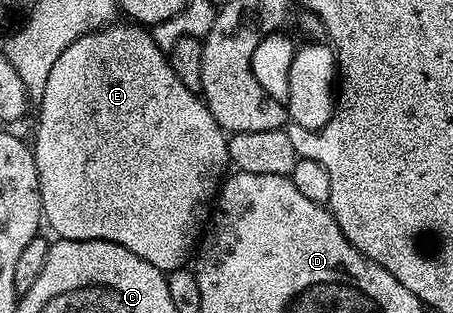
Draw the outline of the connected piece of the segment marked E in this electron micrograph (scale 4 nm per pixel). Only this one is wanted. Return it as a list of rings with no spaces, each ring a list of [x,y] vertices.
[[[118,20],[111,26],[92,30],[89,34],[83,34],[81,38],[74,40],[66,48],[66,52],[62,52],[62,56],[54,60],[54,68],[50,68],[50,77],[46,79],[46,88],[42,92],[38,110],[40,110],[40,123],[34,126],[34,138],[36,134],[34,153],[40,181],[40,208],[47,229],[49,226],[56,233],[57,239],[106,240],[122,248],[130,248],[134,256],[142,256],[146,264],[154,264],[154,268],[165,272],[181,269],[187,263],[184,261],[187,258],[189,261],[193,257],[205,233],[214,199],[229,169],[229,135],[220,127],[218,120],[214,120],[203,97],[197,91],[186,88],[186,84],[182,84],[178,76],[174,76],[174,68],[170,68],[167,53],[156,46],[151,33],[143,25]]]

